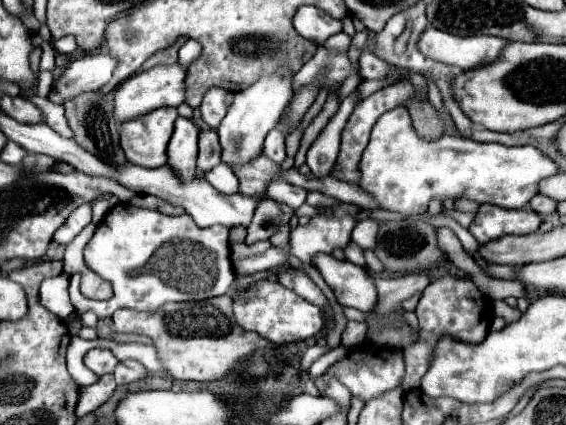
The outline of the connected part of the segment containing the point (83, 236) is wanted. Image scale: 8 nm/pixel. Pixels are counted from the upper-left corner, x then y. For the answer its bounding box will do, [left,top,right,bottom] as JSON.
[65,223,97,273]

